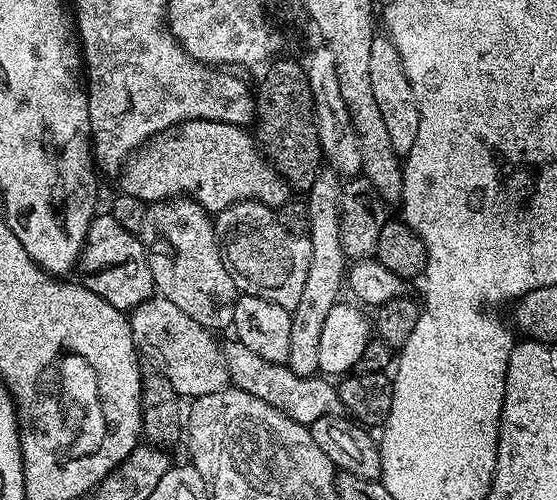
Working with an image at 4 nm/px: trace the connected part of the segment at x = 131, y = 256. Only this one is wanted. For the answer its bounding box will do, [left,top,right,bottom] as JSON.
[78,213,154,313]

